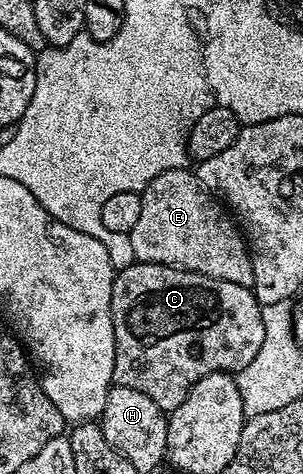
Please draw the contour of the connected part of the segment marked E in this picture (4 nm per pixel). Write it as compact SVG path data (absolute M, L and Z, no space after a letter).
M192 169L168 170L155 176L155 180L151 180L145 185L145 189L140 191L140 196L143 209L139 211L135 228L131 228L127 235L127 242L133 249L132 257L136 261L190 270L196 274L211 276L215 280L227 280L231 284L252 287L253 258L249 255L244 233L227 213L226 207L201 185Z

